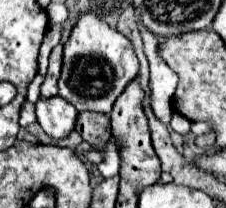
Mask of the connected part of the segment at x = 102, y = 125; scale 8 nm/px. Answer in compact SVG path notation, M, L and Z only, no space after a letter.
M87 111L87 113L79 113L75 129L89 145L101 147L103 139L107 139L107 123L109 123L109 115Z

